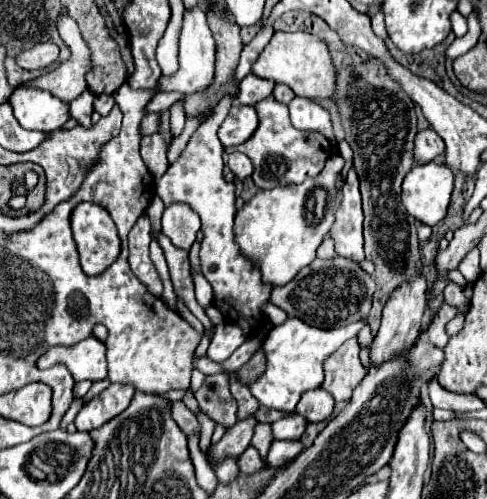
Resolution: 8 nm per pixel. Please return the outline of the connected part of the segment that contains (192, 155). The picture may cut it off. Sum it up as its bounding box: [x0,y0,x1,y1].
[155,98,271,336]

